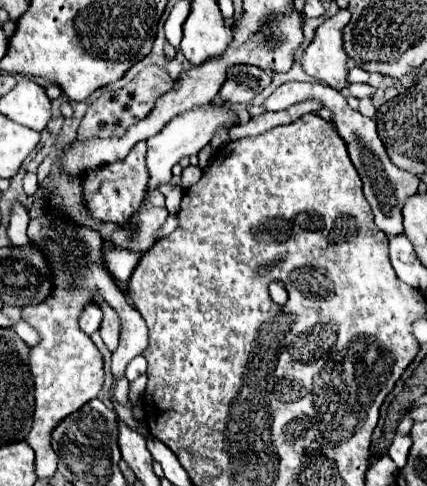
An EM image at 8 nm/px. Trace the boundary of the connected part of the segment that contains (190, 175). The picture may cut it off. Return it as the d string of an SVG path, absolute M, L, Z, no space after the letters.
M186 167L186 169L182 169L182 175L180 175L180 187L182 189L188 189L188 187L192 187L198 179L200 179L200 175L202 175L202 171L200 171L200 167Z

